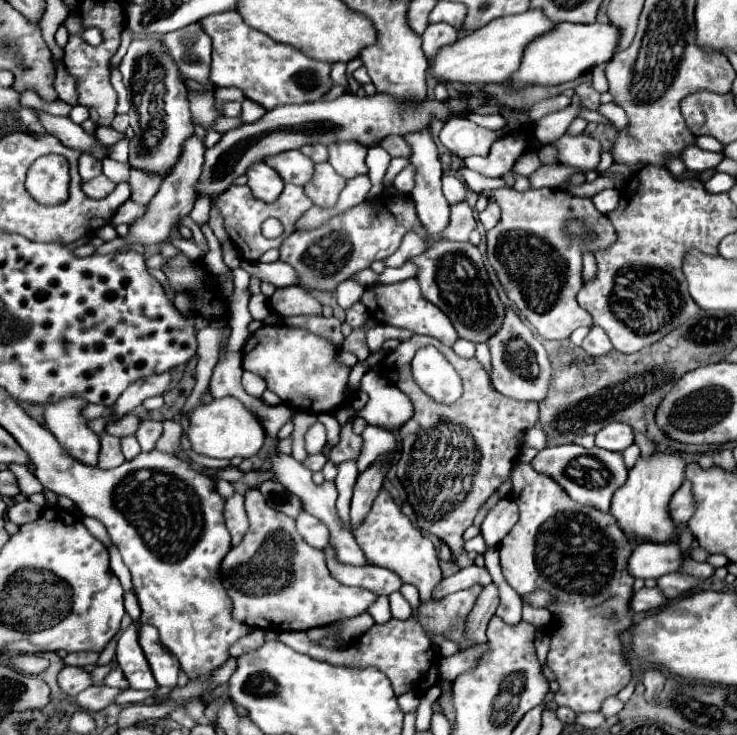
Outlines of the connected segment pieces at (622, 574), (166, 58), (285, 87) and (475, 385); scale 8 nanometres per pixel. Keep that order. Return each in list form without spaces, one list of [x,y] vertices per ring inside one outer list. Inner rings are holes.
[[[517,464],[511,482],[511,496],[517,502],[521,516],[499,544],[503,576],[521,596],[537,588],[543,588],[555,596],[555,604],[549,610],[557,620],[557,628],[551,634],[551,648],[547,654],[547,666],[555,672],[559,682],[555,702],[571,708],[575,714],[599,712],[603,700],[619,694],[619,690],[623,690],[631,680],[631,666],[623,654],[621,634],[633,626],[629,596],[633,596],[635,578],[627,568],[633,548],[611,514],[603,514],[601,510],[573,502],[551,476],[535,472],[531,464]]]
[[[135,38],[119,66],[123,84],[131,94],[131,128],[135,132],[129,142],[129,166],[165,176],[181,154],[183,142],[193,134],[187,88],[167,46],[155,38]]]
[[[221,12],[201,20],[203,30],[213,38],[213,62],[209,80],[215,86],[241,88],[245,98],[273,110],[281,104],[303,104],[321,100],[331,88],[327,62],[307,58],[293,46],[273,42],[267,34],[253,30],[237,12]]]
[[[411,336],[383,358],[381,374],[405,392],[413,406],[413,418],[401,426],[401,460],[397,476],[407,490],[419,528],[439,536],[453,554],[463,552],[463,532],[473,524],[481,504],[509,478],[519,454],[517,436],[537,422],[537,404],[501,396],[491,388],[489,374],[475,358],[459,358],[449,346],[429,336]],[[423,346],[435,346],[463,378],[463,396],[453,404],[437,404],[413,384],[411,360]]]

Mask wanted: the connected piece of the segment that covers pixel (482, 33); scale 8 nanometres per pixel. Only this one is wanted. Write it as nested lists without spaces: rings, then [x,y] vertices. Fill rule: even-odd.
[[[527,10],[517,16],[505,16],[489,22],[487,26],[459,38],[457,42],[443,46],[429,62],[431,74],[435,80],[459,82],[459,84],[501,84],[505,82],[517,68],[523,56],[525,46],[551,30],[555,24],[545,18],[541,10]]]

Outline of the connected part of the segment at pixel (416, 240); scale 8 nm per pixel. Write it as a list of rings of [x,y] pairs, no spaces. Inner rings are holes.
[[[409,232],[409,234],[403,238],[403,244],[399,246],[399,250],[397,250],[395,254],[391,254],[389,258],[385,258],[383,262],[385,262],[385,266],[397,268],[397,266],[403,266],[411,256],[417,256],[417,254],[421,254],[421,252],[425,252],[425,242],[423,242],[417,234]]]

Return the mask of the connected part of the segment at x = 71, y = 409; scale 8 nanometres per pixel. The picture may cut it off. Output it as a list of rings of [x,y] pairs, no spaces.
[[[65,398],[61,402],[45,406],[45,424],[69,452],[73,460],[81,460],[89,466],[97,464],[99,456],[99,438],[87,428],[87,420],[81,416],[81,408],[87,402],[81,398]]]

